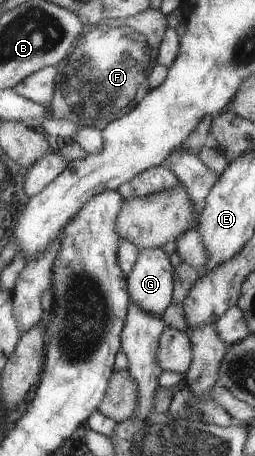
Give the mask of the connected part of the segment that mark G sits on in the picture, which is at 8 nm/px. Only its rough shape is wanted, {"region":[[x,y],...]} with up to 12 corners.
{"region":[[139,248],[127,290],[162,318],[173,303],[173,269],[162,248]]}

